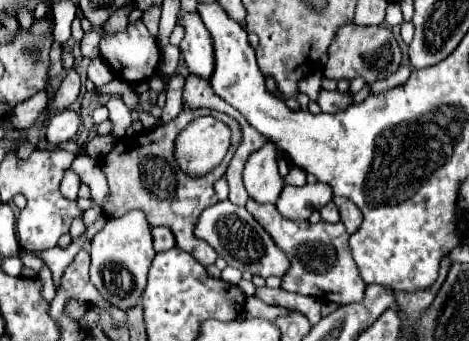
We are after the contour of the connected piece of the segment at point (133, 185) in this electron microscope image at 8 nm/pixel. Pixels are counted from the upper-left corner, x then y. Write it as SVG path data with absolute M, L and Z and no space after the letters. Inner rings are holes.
M199 108L199 110L181 110L181 114L175 120L171 120L167 124L159 124L159 128L155 128L155 130L143 130L137 136L117 140L115 148L105 156L105 160L101 164L101 168L107 176L107 182L109 182L109 190L111 190L111 202L105 206L105 214L109 218L119 218L119 216L127 214L129 210L135 210L135 208L143 210L149 226L167 226L175 234L177 246L181 250L189 252L203 266L215 264L217 252L213 252L207 246L207 242L195 238L193 228L195 228L195 220L199 218L199 212L203 212L205 208L219 202L215 196L213 184L217 178L221 178L225 174L227 164L229 164L231 156L235 154L235 146L239 146L239 136L241 136L239 124L233 118L229 118L227 114L221 114L221 112ZM207 115L214 116L229 126L231 146L215 170L211 170L209 174L205 174L201 178L193 178L193 176L185 174L175 160L175 138L189 122L193 122L199 116Z

